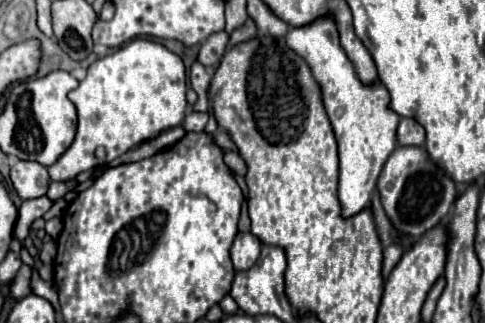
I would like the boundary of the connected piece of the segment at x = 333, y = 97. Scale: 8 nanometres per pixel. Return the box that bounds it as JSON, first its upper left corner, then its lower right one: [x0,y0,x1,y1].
[286,16,400,218]

